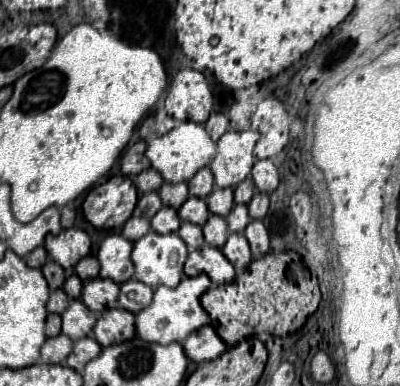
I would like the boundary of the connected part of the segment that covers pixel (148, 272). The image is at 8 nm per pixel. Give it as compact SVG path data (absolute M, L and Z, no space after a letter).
M148 232L134 242L132 262L136 278L156 288L160 284L174 288L182 280L182 266L188 256L188 246L180 236Z

